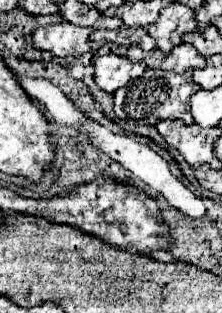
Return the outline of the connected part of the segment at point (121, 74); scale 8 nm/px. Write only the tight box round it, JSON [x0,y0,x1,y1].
[95,54,145,92]

